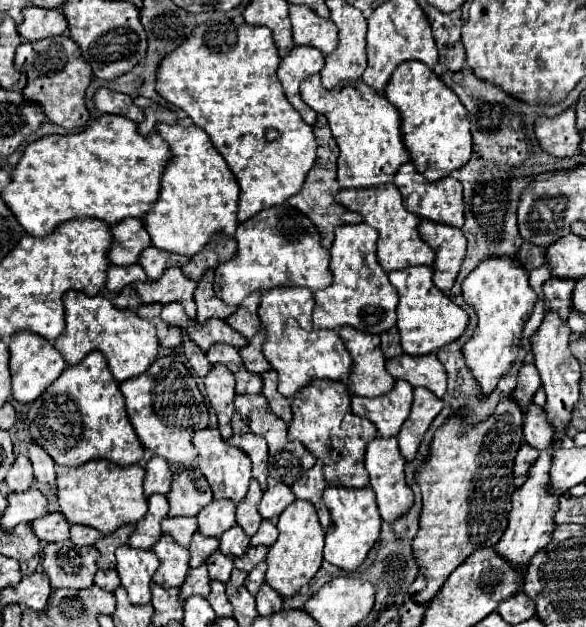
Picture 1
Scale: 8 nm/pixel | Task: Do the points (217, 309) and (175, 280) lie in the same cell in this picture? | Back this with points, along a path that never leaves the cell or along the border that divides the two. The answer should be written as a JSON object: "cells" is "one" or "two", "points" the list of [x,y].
{"cells":"two","points":[[196,319],[197,307],[194,299],[194,293],[197,289],[198,283]]}

